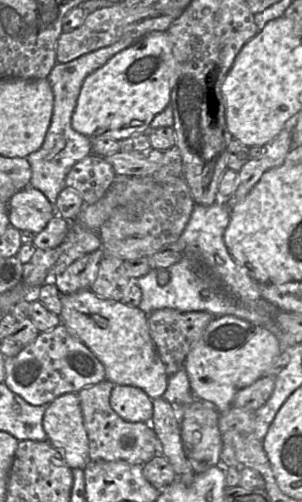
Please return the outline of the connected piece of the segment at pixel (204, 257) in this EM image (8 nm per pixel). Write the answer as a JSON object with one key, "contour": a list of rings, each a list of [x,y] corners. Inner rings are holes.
{"contour":[[[218,195],[215,203],[210,206],[195,204],[180,238],[167,248],[181,254],[181,259],[166,269],[170,274],[168,284],[163,287],[158,285],[158,270],[151,270],[136,280],[142,291],[138,307],[140,310],[147,315],[163,308],[180,312],[208,312],[214,317],[233,315],[272,332],[276,316],[283,311],[263,298],[260,284],[246,274],[231,257],[223,238],[230,222],[230,213],[228,200],[219,198]]]}

